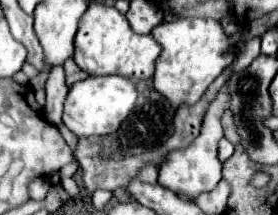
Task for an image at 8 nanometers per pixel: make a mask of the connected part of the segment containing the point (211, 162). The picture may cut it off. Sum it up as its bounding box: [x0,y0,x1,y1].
[159,104,223,198]

